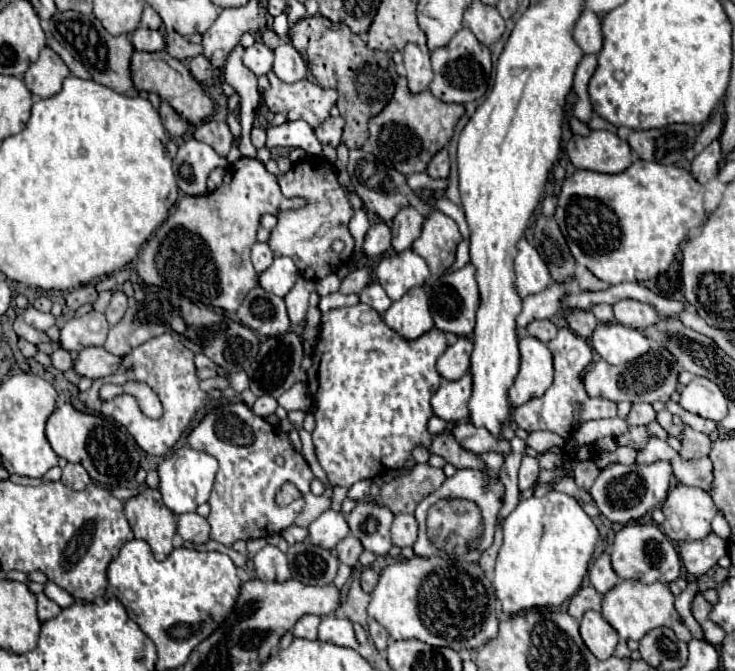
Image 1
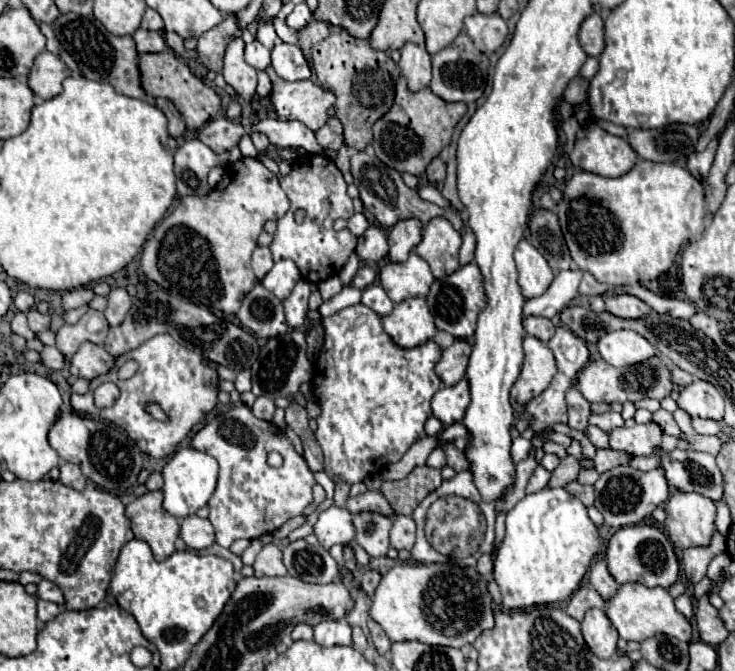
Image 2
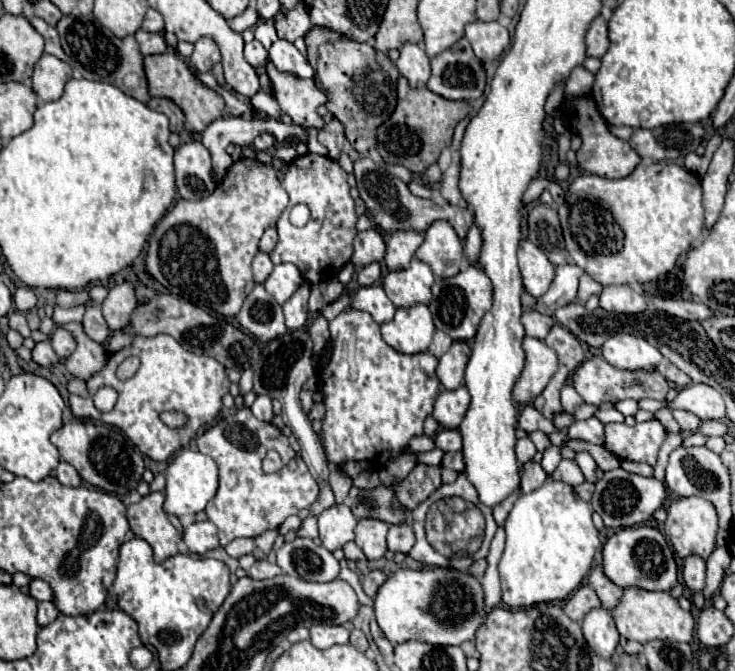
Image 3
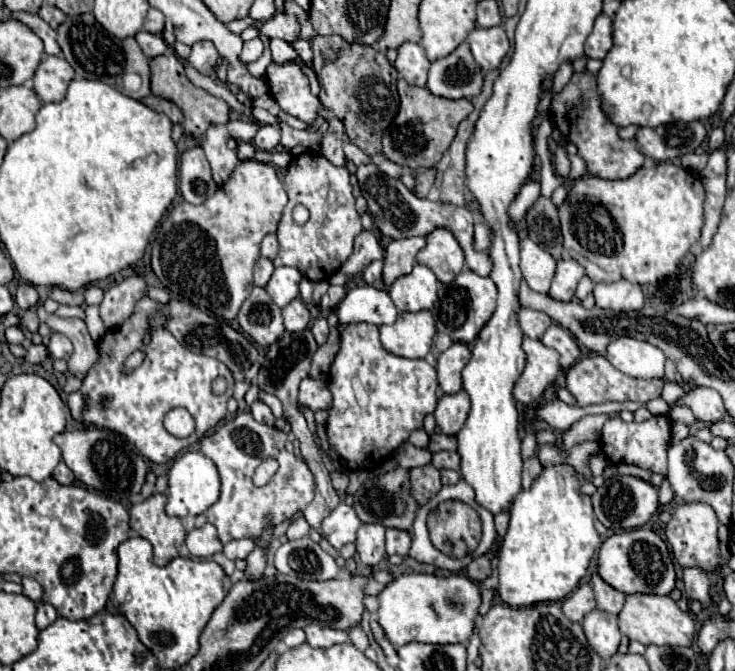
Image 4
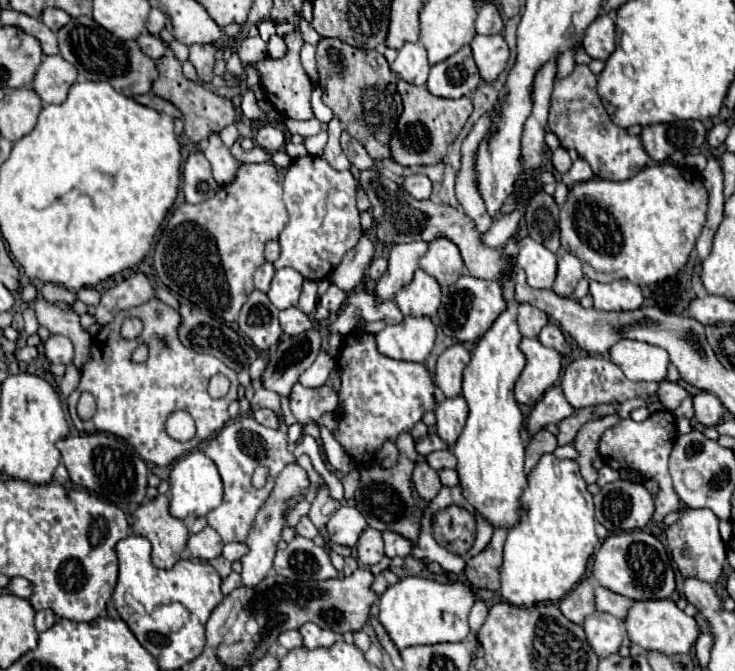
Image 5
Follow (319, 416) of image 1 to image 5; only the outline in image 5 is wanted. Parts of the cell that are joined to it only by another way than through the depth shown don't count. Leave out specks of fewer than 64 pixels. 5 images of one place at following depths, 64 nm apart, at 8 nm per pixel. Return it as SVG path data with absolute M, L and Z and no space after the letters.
M372 334L362 336L350 336L344 350L340 352L340 374L342 374L342 388L338 392L340 406L342 406L342 418L338 422L338 428L334 430L334 438L342 444L342 448L358 462L358 464L372 464L376 458L376 452L386 440L396 442L396 436L404 430L412 430L416 422L422 420L422 414L426 410L434 410L434 384L424 364L404 362L404 360L392 360L376 350L376 342Z

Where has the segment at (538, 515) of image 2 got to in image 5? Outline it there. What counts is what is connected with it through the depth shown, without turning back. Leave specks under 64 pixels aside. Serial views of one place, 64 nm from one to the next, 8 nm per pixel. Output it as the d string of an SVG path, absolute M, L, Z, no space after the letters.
M542 454L528 474L528 488L522 502L526 514L522 522L508 532L504 546L500 594L514 606L558 602L578 584L580 576L586 572L590 554L598 546L594 502L588 484L580 476L578 462Z

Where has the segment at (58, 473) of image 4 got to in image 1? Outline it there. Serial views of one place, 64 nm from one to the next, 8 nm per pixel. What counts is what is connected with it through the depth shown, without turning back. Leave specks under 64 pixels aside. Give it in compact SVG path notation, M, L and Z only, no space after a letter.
M68 462L64 468L62 468L62 482L72 488L72 490L84 490L92 480L90 476L86 474L86 470L80 466L80 464L72 464Z

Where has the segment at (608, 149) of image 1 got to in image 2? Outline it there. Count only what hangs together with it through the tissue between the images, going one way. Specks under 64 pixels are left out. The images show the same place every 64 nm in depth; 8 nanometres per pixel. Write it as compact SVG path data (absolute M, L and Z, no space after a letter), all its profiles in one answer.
M594 120L586 124L586 136L574 144L570 162L586 172L618 178L632 170L638 156L628 140L602 130Z

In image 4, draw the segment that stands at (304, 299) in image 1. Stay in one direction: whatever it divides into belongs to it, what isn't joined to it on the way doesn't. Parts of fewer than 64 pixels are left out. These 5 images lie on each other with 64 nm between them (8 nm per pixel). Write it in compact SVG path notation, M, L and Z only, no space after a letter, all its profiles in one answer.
M300 298L290 302L290 306L282 310L282 318L284 318L284 328L288 332L302 332L310 324L310 312Z

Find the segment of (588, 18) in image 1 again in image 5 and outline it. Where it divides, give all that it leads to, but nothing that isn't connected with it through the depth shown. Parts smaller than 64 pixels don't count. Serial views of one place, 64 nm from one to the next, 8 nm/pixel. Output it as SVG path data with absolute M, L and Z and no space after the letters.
M606 14L598 16L584 32L584 40L582 40L582 48L598 60L606 60L614 48L614 20Z

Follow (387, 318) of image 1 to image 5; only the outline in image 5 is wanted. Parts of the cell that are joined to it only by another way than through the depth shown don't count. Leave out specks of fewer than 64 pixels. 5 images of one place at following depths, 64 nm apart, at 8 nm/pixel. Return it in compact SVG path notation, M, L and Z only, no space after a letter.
M406 316L400 324L386 326L376 334L376 348L380 354L424 364L432 352L436 338L436 326L430 318Z

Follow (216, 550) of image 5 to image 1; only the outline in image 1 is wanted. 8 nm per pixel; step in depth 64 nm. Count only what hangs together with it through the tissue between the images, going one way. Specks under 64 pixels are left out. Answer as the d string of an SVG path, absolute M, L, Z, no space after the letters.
M196 512L178 516L178 534L192 544L204 544L210 540L210 524Z

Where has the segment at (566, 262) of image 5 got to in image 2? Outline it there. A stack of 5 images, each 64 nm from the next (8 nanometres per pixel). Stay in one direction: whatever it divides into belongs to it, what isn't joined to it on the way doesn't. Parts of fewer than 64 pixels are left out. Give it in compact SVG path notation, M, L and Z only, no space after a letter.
M560 270L550 288L524 304L524 316L544 316L552 318L562 308L572 304L578 294L578 284L582 280L582 270Z

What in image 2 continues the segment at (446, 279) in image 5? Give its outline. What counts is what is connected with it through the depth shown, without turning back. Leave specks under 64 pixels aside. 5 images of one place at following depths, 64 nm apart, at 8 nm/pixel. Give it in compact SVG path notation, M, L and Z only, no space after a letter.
M434 218L428 222L422 242L416 246L416 254L424 258L434 278L444 278L460 268L458 250L462 236L446 218Z

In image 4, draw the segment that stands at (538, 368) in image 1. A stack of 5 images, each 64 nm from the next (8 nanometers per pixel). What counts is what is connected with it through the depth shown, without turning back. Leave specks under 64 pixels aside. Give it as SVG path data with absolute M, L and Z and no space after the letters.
M524 338L522 350L526 352L526 368L514 386L514 398L524 406L534 406L558 378L560 354L532 338Z

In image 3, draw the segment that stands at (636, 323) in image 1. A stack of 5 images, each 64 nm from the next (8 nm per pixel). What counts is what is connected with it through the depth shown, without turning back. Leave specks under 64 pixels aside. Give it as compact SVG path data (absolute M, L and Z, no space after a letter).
M604 286L600 296L600 306L604 310L610 312L618 312L618 314L636 314L646 310L646 298L632 290L630 286Z

